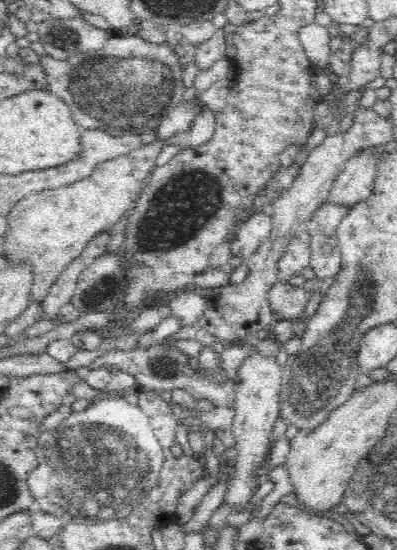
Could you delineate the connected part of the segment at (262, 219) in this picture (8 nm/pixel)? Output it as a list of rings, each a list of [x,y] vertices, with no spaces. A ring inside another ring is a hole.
[[[262,212],[251,215],[244,225],[240,226],[237,238],[230,244],[230,253],[247,262],[262,245],[268,243],[271,231],[272,217]]]

